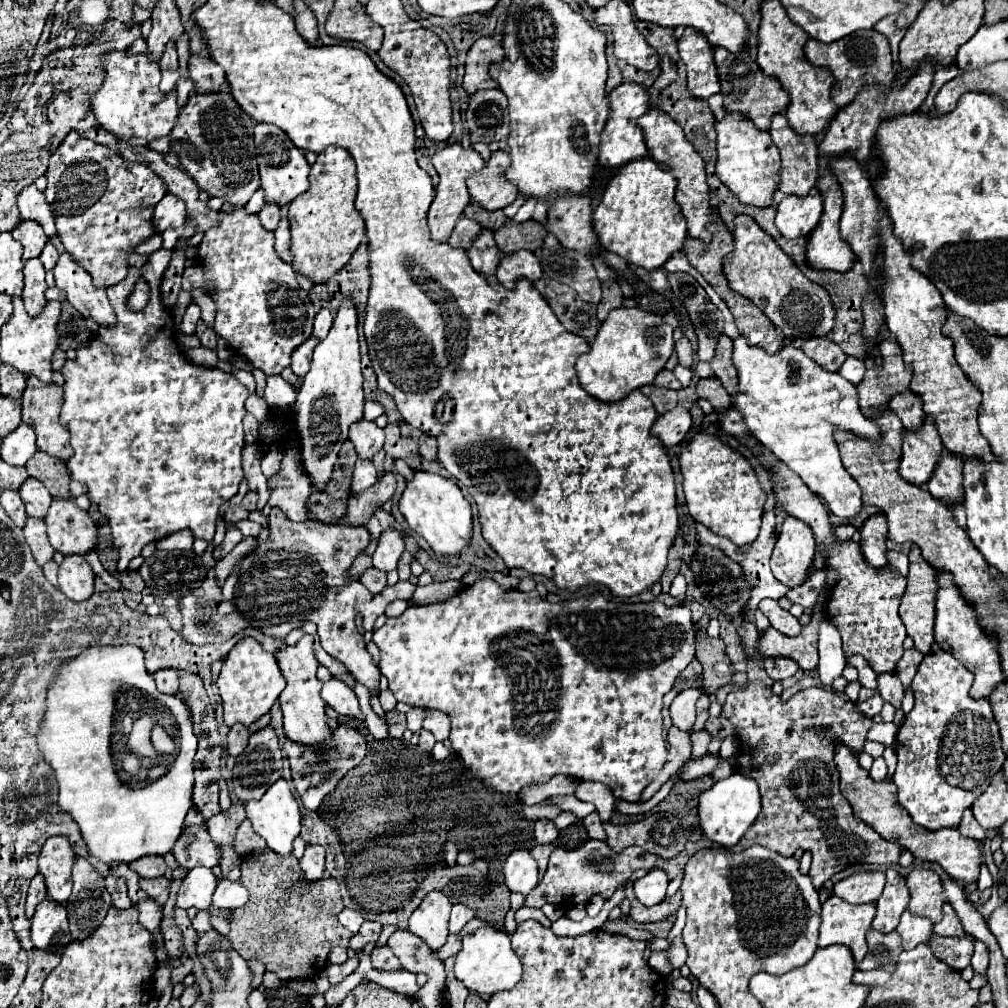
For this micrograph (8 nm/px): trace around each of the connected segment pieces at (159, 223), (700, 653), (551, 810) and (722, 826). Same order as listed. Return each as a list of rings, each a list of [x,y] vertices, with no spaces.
[[[167,193],[165,199],[155,207],[155,215],[153,215],[153,223],[157,231],[165,231],[169,227],[183,227],[187,219],[187,207],[185,201],[177,199],[175,195]]]
[[[699,631],[695,657],[703,665],[703,689],[705,689],[705,693],[715,693],[719,687],[731,683],[733,667],[725,655],[725,645],[721,639],[709,641],[709,635],[705,631]]]
[[[543,801],[543,803],[535,805],[535,807],[521,805],[521,811],[523,811],[523,815],[525,815],[527,819],[531,819],[531,821],[539,821],[539,819],[555,819],[555,817],[561,813],[561,809],[557,809],[557,805],[547,803],[547,801]]]
[[[733,773],[731,777],[717,781],[711,789],[703,791],[699,795],[697,809],[699,809],[699,825],[703,835],[721,847],[733,847],[739,843],[739,839],[753,825],[753,821],[761,811],[759,787],[753,779],[745,779],[743,775]]]

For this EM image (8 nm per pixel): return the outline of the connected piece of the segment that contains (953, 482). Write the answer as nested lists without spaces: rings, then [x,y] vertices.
[[[943,451],[935,475],[929,481],[929,493],[943,501],[945,505],[961,505],[963,503],[963,461],[947,451]]]

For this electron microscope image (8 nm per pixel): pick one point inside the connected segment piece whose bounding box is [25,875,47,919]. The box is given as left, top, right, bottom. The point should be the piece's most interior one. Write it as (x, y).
(37, 892)

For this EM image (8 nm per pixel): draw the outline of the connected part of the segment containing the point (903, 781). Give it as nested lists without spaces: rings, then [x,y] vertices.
[[[943,649],[925,655],[913,679],[915,707],[905,717],[905,723],[897,733],[895,751],[899,761],[893,773],[893,783],[899,789],[899,803],[909,811],[917,825],[931,831],[937,831],[939,827],[957,827],[963,811],[975,803],[975,799],[985,791],[985,787],[989,787],[991,777],[1001,771],[1007,759],[1001,749],[1001,733],[993,717],[991,703],[987,699],[971,699],[971,683],[971,671],[965,669],[963,663],[959,663],[953,655],[945,653]]]

